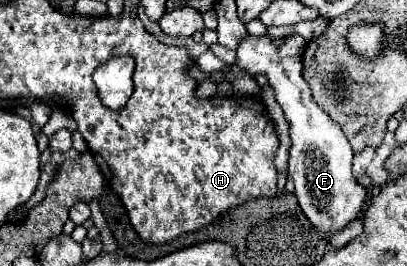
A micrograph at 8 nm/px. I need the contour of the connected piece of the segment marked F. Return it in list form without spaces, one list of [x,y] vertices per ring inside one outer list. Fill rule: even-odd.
[[[247,36],[237,48],[237,64],[253,72],[253,76],[263,74],[275,92],[277,104],[283,108],[285,120],[289,122],[291,136],[291,154],[289,154],[289,176],[295,180],[295,196],[301,210],[309,216],[313,226],[329,240],[331,232],[345,228],[361,212],[367,192],[351,174],[353,148],[345,138],[337,122],[333,122],[311,98],[311,88],[303,80],[303,62],[299,56],[281,58],[275,44],[263,36]]]

